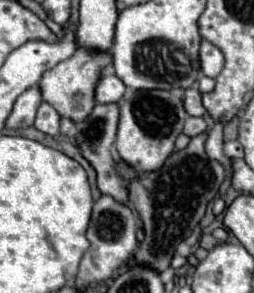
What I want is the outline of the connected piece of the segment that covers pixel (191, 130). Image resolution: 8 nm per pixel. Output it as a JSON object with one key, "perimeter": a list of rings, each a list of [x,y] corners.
{"perimeter":[[[188,118],[188,120],[186,120],[186,124],[184,124],[184,134],[186,134],[186,136],[194,138],[194,136],[198,136],[198,134],[202,134],[202,132],[206,132],[206,122],[204,122],[204,118]]]}

